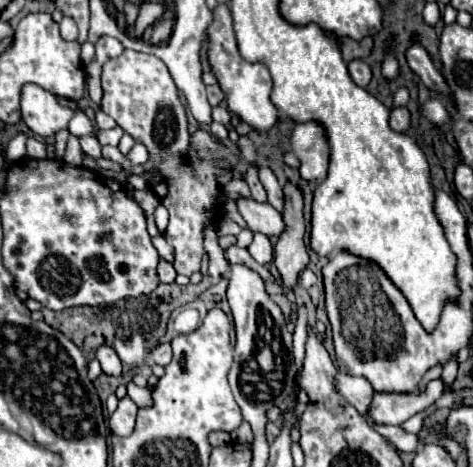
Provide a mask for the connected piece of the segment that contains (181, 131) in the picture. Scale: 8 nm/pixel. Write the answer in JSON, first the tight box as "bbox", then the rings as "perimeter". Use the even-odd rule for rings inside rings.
{"bbox":[101,50,189,170],"perimeter":[[[125,50],[121,56],[109,60],[103,66],[103,100],[101,110],[109,114],[135,142],[145,144],[149,150],[149,162],[145,170],[153,170],[165,154],[183,154],[189,148],[187,114],[179,100],[177,86],[167,66],[153,54]]]}

